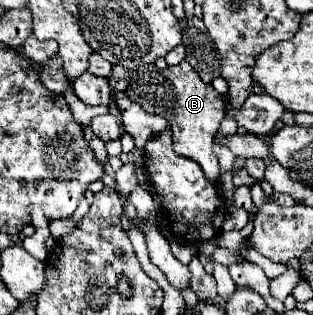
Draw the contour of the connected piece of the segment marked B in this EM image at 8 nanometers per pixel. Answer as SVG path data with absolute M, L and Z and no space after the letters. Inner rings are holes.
M186 60L180 62L178 66L166 66L162 70L158 70L154 64L140 66L136 70L116 64L112 66L112 74L106 80L112 88L124 92L128 98L140 104L146 112L150 110L152 114L158 114L168 120L172 130L172 140L174 140L174 152L178 156L186 156L198 162L210 180L216 180L220 176L218 158L212 152L212 142L226 114L224 96L220 96L212 88L212 84L204 84L198 72Z

